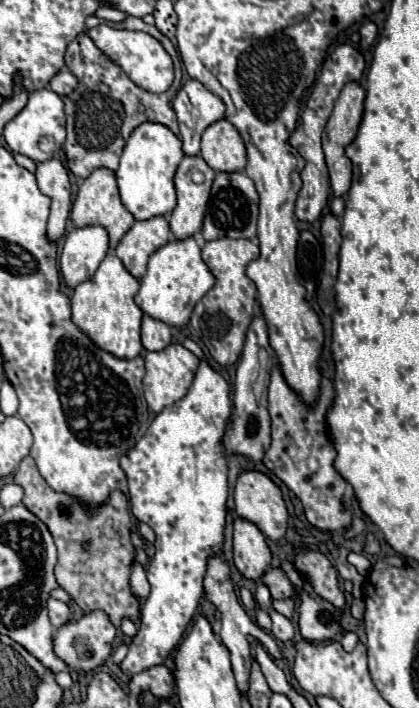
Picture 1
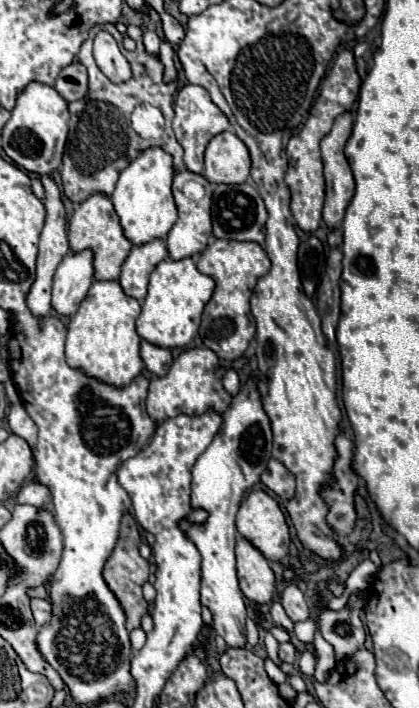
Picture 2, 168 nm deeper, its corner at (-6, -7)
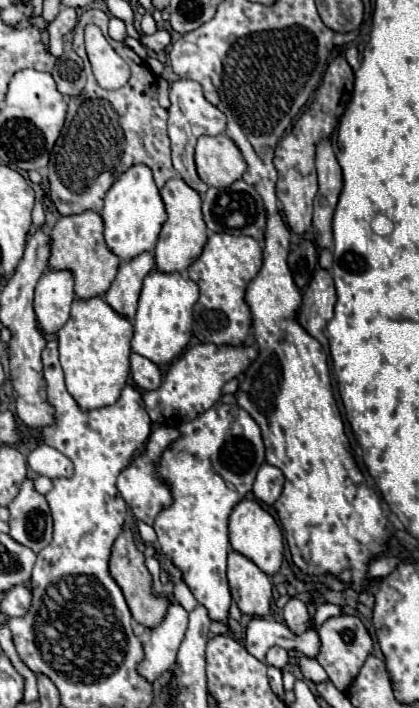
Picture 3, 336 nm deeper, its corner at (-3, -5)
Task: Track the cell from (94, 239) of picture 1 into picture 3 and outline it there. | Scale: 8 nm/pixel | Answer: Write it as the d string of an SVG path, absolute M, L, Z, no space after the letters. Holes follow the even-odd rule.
M49 270L35 288L35 314L39 318L39 326L43 332L55 334L69 318L71 302L75 300L75 278L69 270Z

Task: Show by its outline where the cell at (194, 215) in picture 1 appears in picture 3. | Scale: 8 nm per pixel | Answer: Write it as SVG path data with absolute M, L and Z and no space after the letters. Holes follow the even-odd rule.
M171 178L161 188L161 198L167 208L167 222L163 224L163 230L159 234L159 242L155 248L155 262L157 270L163 272L185 272L187 266L201 254L205 242L207 242L207 226L201 212L201 196L191 186L185 184L183 178Z

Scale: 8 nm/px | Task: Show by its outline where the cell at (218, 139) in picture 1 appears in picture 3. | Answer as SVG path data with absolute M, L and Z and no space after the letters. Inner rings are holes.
M203 136L195 148L195 164L199 178L209 186L231 186L247 170L237 144L227 136Z

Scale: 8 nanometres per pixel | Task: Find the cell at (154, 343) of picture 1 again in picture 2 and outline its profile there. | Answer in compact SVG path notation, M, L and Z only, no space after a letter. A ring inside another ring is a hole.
M142 342L140 344L140 358L144 362L144 366L148 368L148 372L156 374L156 376L166 376L170 364L172 364L172 354L166 348L158 348L150 342Z

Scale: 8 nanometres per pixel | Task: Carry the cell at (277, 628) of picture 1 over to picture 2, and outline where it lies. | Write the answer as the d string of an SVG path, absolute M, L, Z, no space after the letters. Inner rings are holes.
M286 642L286 644L280 644L278 648L278 656L282 662L288 662L288 664L294 664L296 660L296 648L292 642Z

